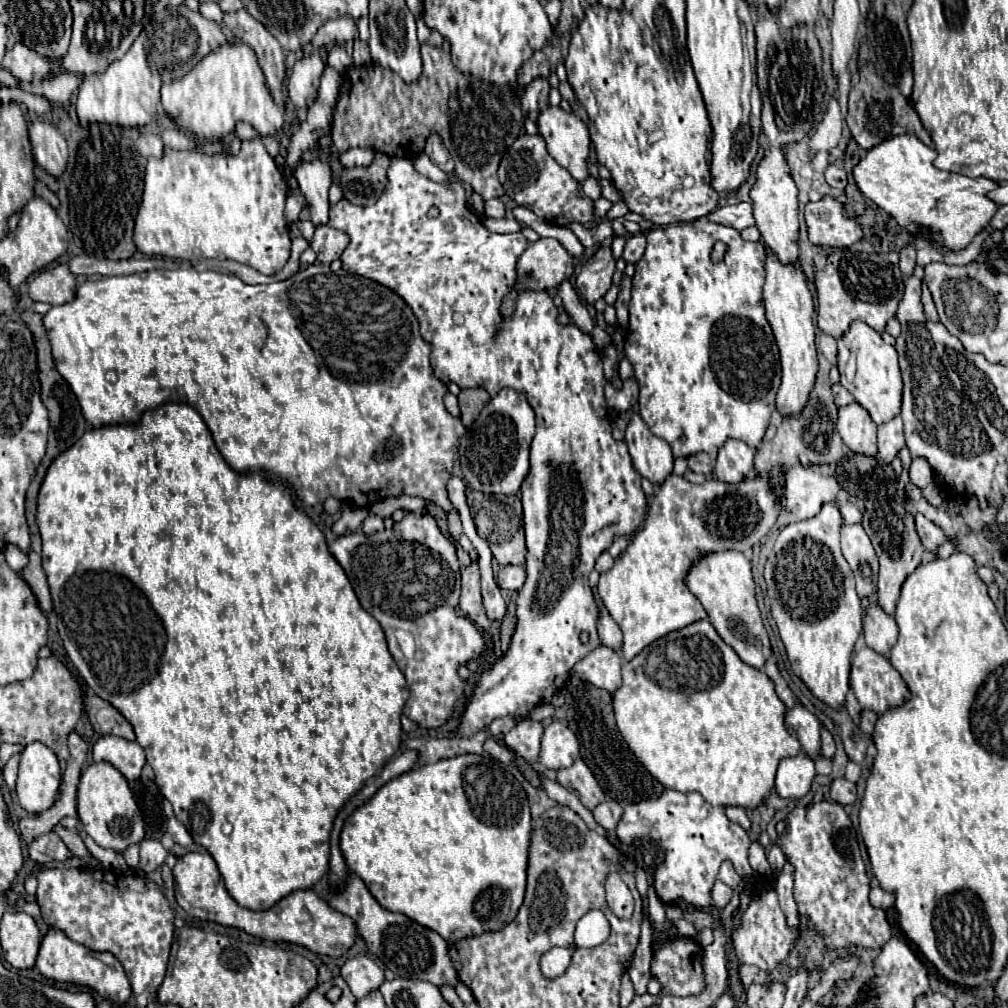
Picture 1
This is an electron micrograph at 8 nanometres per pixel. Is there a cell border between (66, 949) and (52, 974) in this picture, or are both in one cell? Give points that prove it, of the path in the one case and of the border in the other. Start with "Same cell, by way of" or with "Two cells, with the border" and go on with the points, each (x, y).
Same cell, by way of (66, 963)

